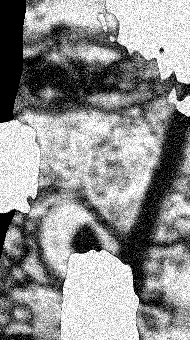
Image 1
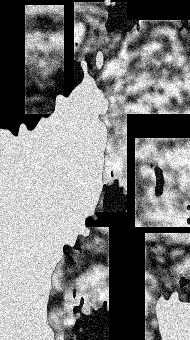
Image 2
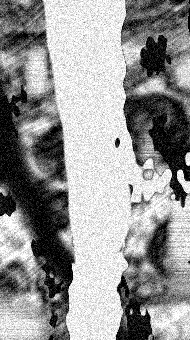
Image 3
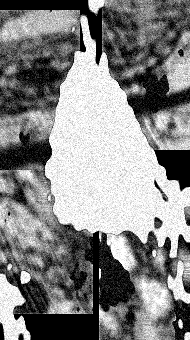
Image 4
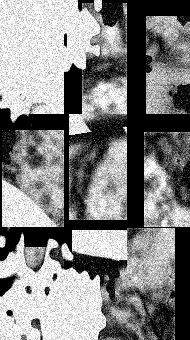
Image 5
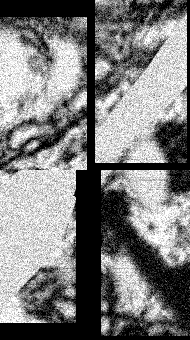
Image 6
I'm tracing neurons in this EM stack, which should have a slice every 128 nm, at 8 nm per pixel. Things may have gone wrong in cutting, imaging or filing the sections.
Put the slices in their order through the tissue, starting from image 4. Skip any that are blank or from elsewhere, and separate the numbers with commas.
4, 1, 2, 5, 6, 3

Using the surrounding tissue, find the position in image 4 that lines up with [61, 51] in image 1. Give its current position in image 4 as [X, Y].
[21, 65]

